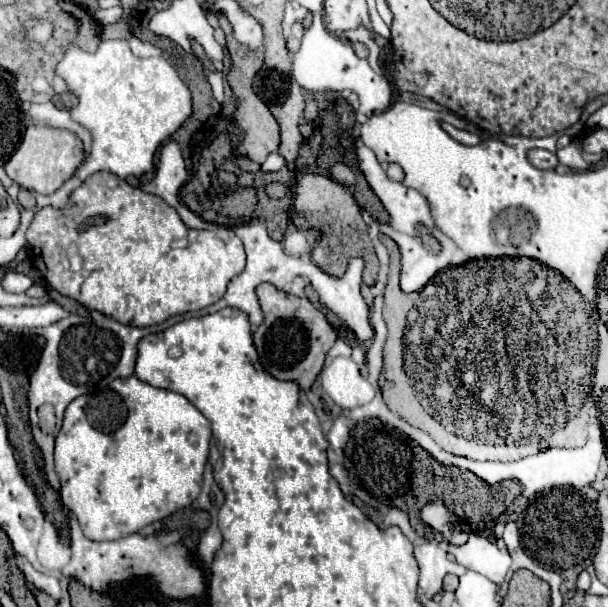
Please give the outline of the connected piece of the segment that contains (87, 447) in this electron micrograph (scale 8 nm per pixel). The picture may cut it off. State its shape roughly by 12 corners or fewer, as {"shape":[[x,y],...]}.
{"shape":[[136,376],[78,396],[60,496],[90,540],[190,506],[210,422]]}

